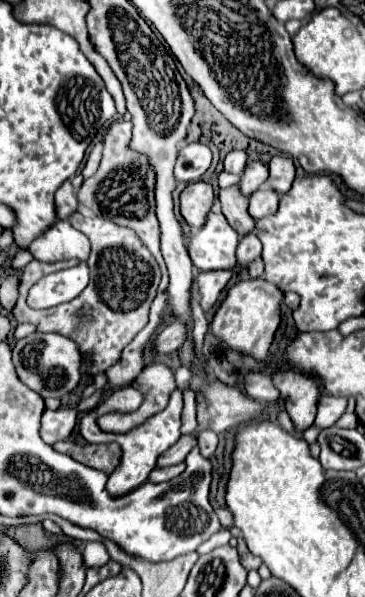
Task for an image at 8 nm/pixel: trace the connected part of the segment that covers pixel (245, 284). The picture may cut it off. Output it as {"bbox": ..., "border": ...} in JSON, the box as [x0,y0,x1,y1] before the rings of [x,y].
{"bbox":[211,278,283,358],"border":[[[261,278],[241,280],[233,288],[229,288],[225,300],[221,302],[221,306],[213,316],[211,330],[229,348],[251,352],[255,358],[265,358],[273,342],[273,334],[281,324],[281,302],[283,292],[279,292],[275,284],[267,284],[267,280]]]}

